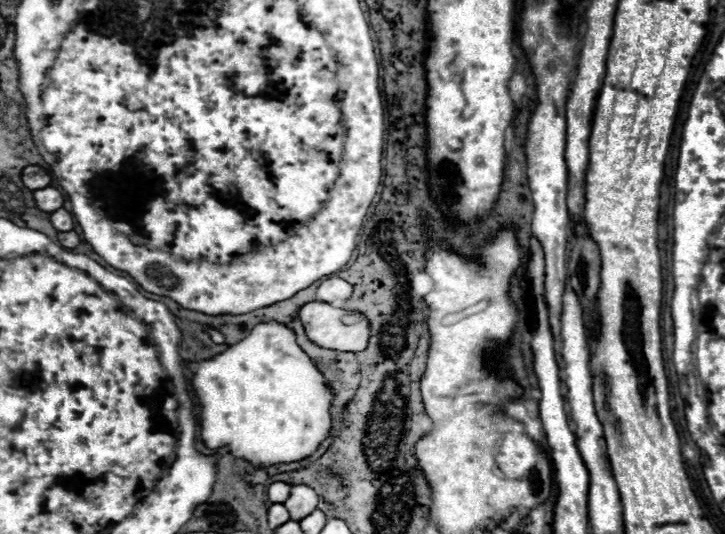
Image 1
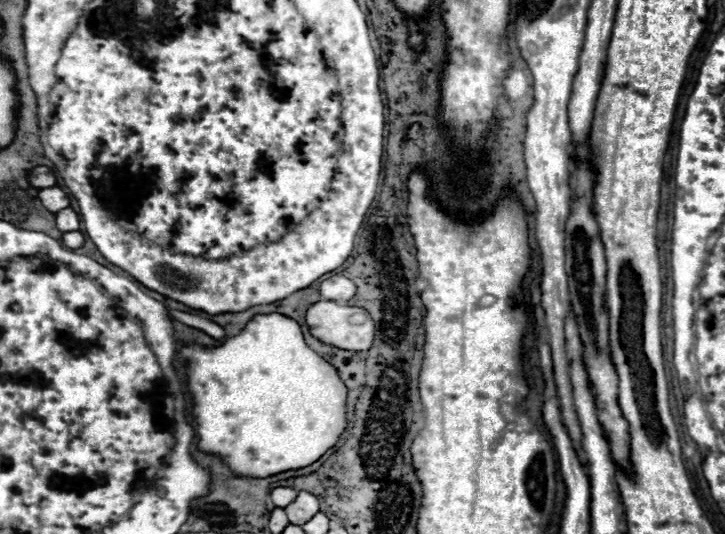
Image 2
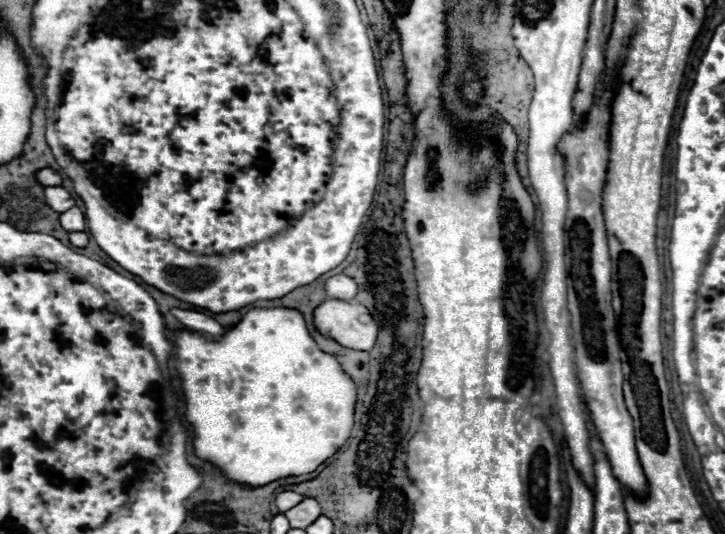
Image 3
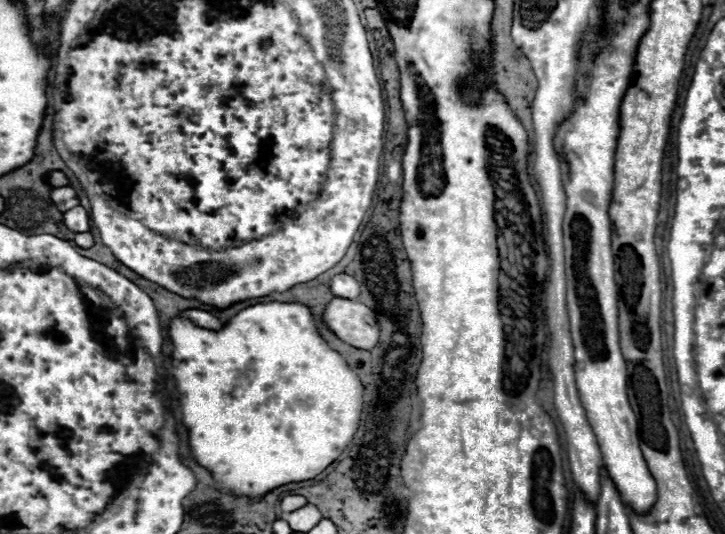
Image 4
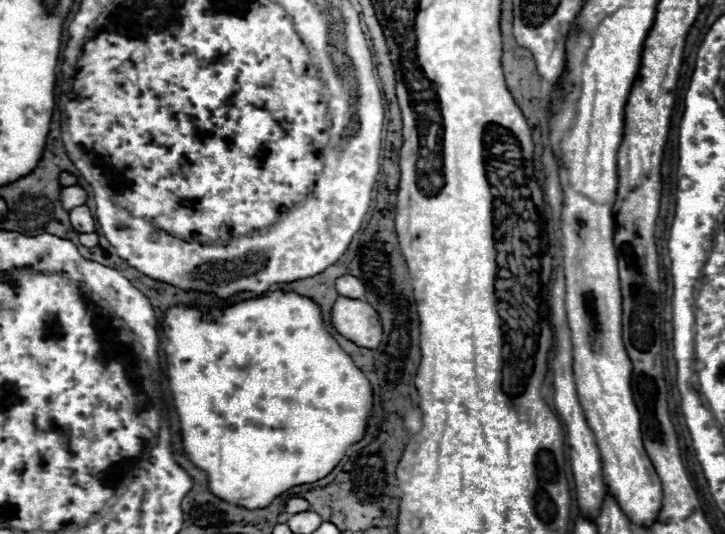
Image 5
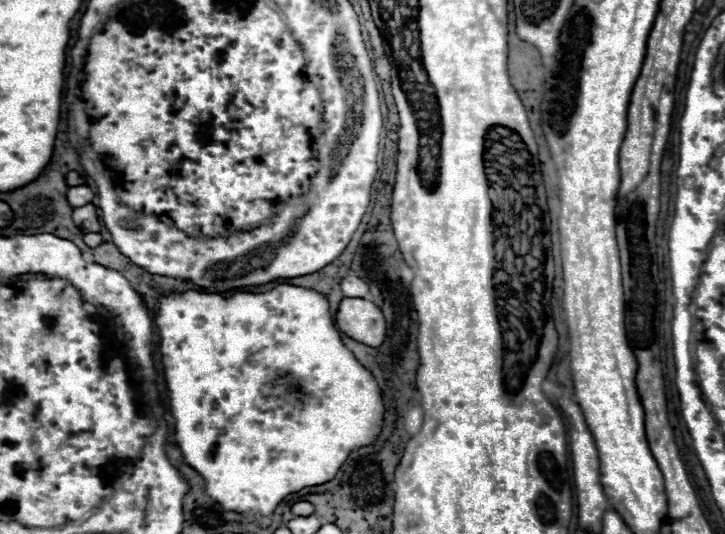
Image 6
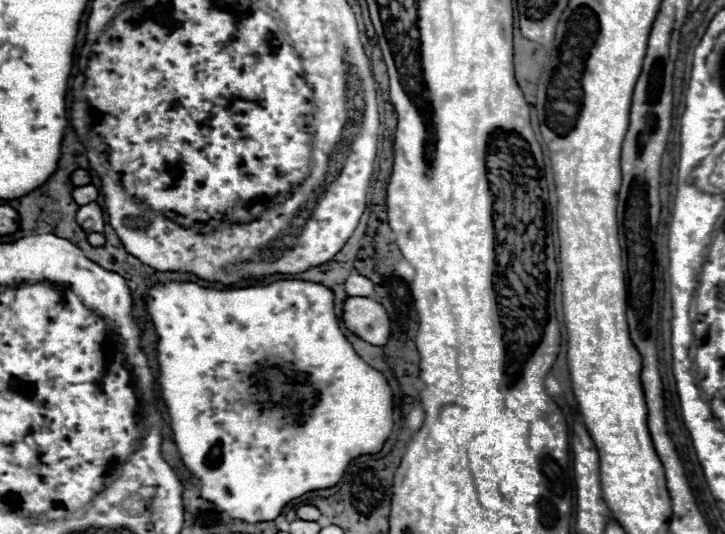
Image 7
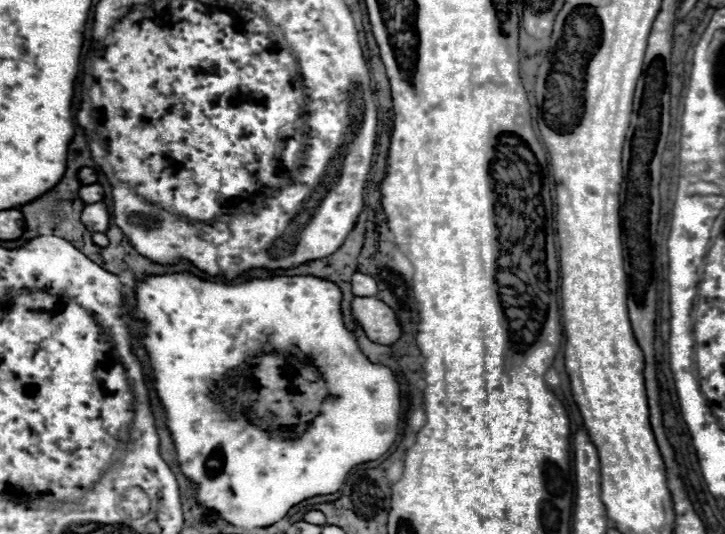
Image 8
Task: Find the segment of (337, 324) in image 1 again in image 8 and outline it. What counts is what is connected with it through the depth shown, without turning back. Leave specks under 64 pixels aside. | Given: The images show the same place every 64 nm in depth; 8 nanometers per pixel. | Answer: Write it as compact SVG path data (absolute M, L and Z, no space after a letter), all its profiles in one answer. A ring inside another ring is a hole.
M354 298L350 316L376 344L392 344L400 336L396 314L378 298Z

